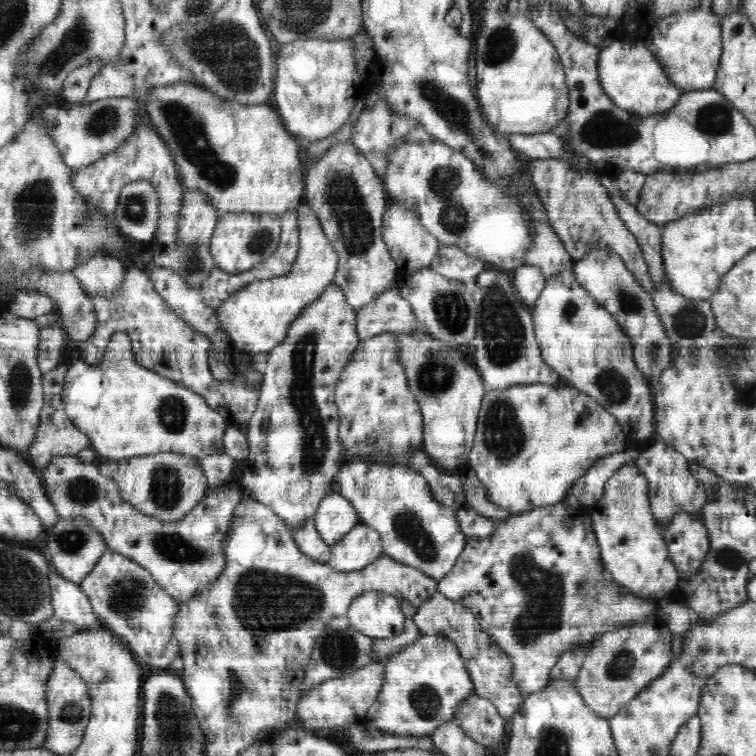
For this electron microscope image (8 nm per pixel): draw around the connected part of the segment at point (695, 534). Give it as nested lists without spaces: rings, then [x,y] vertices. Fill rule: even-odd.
[[[680,512],[663,527],[671,561],[681,576],[696,574],[710,550],[707,528],[692,514]]]

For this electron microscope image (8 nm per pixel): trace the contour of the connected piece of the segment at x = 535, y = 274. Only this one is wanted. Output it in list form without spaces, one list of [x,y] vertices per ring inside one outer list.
[[[524,264],[514,271],[514,290],[520,301],[531,309],[546,284],[542,271],[531,264]]]

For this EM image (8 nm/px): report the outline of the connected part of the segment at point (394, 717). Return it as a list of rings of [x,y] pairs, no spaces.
[[[421,635],[415,643],[393,654],[385,664],[382,691],[374,705],[367,710],[364,722],[372,729],[382,730],[394,736],[431,736],[439,727],[455,720],[454,712],[471,694],[475,695],[474,684],[454,641],[441,635]]]

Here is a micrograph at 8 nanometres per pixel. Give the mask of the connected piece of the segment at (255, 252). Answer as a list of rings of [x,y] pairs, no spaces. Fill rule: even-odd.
[[[269,213],[221,214],[209,244],[216,267],[234,274],[250,270],[255,264],[267,260],[278,248],[281,222],[281,216]]]

